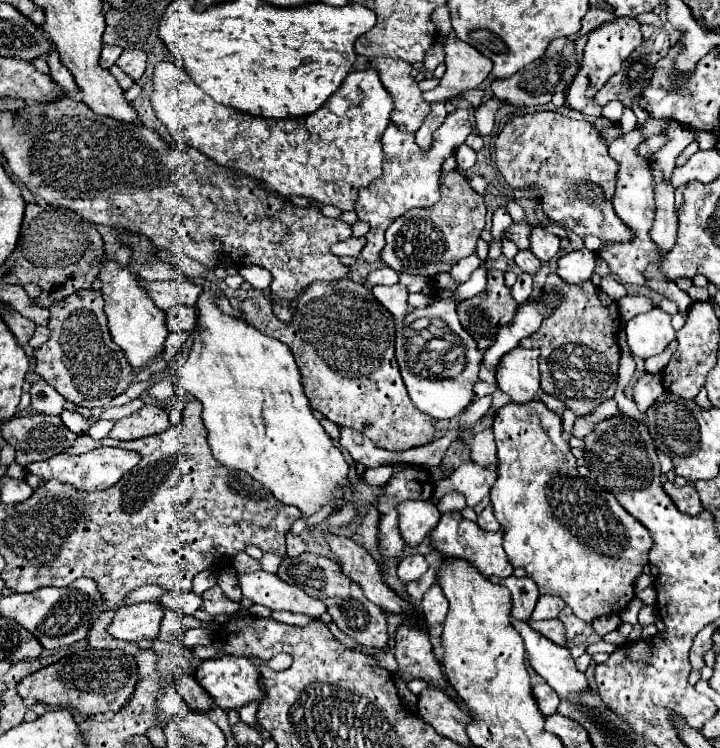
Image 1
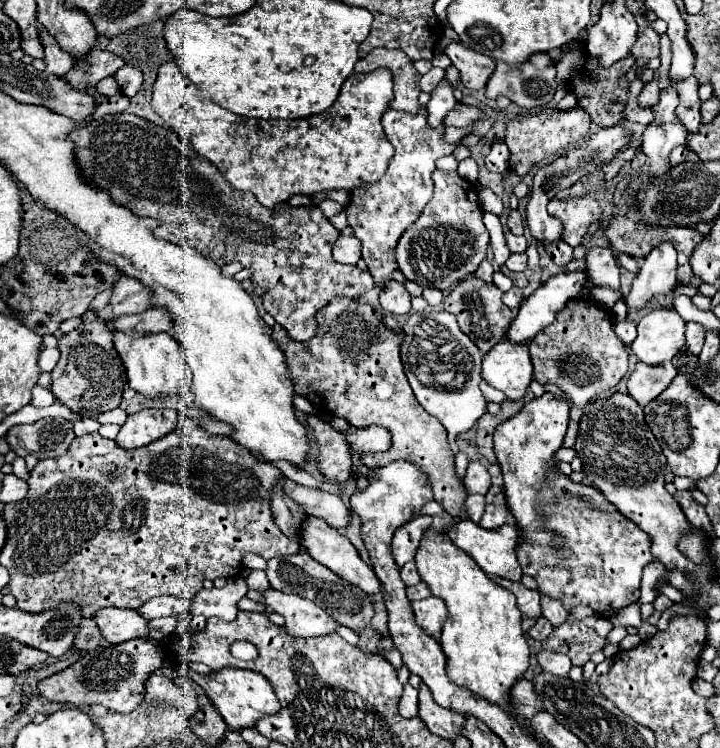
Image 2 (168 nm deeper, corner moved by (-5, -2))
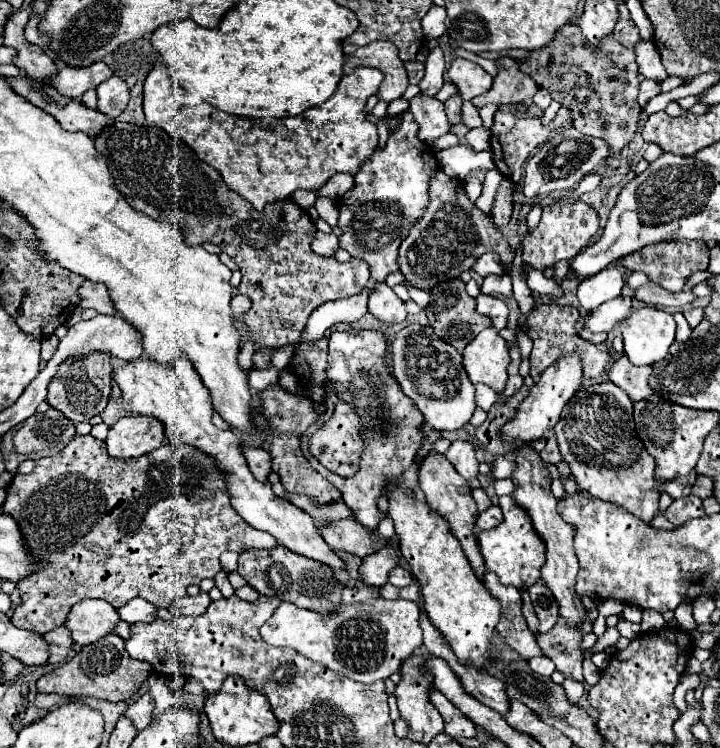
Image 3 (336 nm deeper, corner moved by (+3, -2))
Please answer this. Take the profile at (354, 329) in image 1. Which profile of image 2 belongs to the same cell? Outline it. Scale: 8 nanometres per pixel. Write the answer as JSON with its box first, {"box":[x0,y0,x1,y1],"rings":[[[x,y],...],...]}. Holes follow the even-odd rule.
{"box":[271,299,469,519],"rings":[[[337,299],[337,303],[323,307],[317,313],[317,323],[319,323],[319,331],[307,343],[291,341],[283,333],[283,329],[277,327],[277,325],[271,331],[273,341],[277,343],[277,347],[285,355],[285,361],[287,361],[287,367],[289,367],[289,379],[293,379],[295,393],[309,399],[317,411],[333,413],[337,417],[343,417],[347,423],[351,423],[355,427],[383,425],[385,429],[389,429],[391,435],[393,435],[393,445],[386,452],[374,453],[372,458],[366,458],[362,454],[365,466],[369,469],[377,469],[377,467],[387,465],[391,461],[405,459],[405,461],[421,467],[421,471],[425,471],[425,475],[429,475],[429,481],[431,481],[431,487],[433,487],[433,499],[451,517],[469,519],[467,507],[465,507],[467,491],[465,491],[463,481],[455,473],[455,463],[453,463],[453,453],[449,449],[447,431],[439,423],[439,419],[433,419],[429,413],[423,411],[423,407],[417,403],[417,399],[415,399],[415,395],[413,395],[413,391],[411,391],[411,387],[405,379],[403,363],[399,359],[401,337],[395,331],[387,329],[381,323],[381,319],[375,317],[375,311],[369,305],[361,305],[355,299]]]}

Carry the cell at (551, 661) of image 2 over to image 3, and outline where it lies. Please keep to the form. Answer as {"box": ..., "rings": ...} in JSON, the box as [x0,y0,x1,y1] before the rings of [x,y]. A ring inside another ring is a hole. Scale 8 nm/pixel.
{"box":[529,657,555,677],"rings":[[[533,657],[533,659],[529,661],[529,665],[531,665],[531,669],[533,669],[535,673],[545,675],[545,677],[549,677],[549,675],[555,671],[555,663],[553,663],[549,657]]]}

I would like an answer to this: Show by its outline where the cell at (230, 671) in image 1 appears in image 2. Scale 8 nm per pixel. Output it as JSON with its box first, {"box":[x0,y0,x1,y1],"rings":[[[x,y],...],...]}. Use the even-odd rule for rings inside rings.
{"box":[205,667,279,731],"rings":[[[225,667],[217,673],[211,673],[207,677],[207,685],[209,685],[209,689],[205,689],[205,695],[211,699],[213,707],[219,711],[219,715],[223,717],[227,727],[233,731],[239,731],[245,727],[255,727],[255,723],[259,719],[263,719],[265,715],[275,715],[279,711],[279,699],[275,695],[271,683],[255,671]]]}

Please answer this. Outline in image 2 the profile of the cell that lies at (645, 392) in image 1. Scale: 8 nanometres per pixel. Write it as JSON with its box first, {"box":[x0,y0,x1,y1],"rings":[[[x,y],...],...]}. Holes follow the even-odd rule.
{"box":[627,361,677,407],"rings":[[[665,361],[661,365],[637,363],[635,371],[627,379],[629,395],[641,407],[645,407],[649,401],[653,401],[659,393],[663,393],[667,389],[667,385],[673,381],[675,375],[677,375],[677,371],[671,361]]]}

